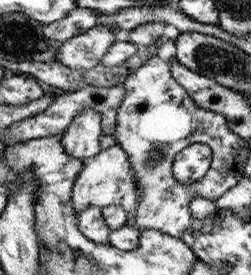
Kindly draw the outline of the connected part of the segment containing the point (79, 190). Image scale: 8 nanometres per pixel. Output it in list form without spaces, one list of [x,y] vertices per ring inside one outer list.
[[[116,144],[94,155],[86,166],[76,177],[74,186],[74,196],[72,202],[75,203],[76,214],[87,209],[89,206],[121,206],[130,216],[131,220],[136,216],[136,208],[140,201],[140,190],[135,180],[134,169],[132,169],[131,158],[127,151]]]

